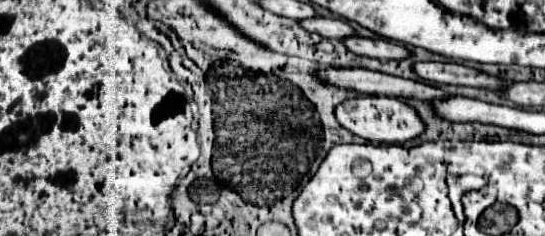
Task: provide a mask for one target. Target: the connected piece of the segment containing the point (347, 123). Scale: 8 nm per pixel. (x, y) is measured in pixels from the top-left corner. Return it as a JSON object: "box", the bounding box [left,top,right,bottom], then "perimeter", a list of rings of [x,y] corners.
{"box":[335,96,423,144],"perimeter":[[[365,96],[365,98],[345,100],[335,110],[335,116],[343,128],[347,128],[349,132],[353,132],[369,142],[403,144],[403,142],[409,142],[423,134],[423,120],[415,112],[415,108],[411,108],[409,104],[405,104],[397,98],[389,98],[389,96]]]}

